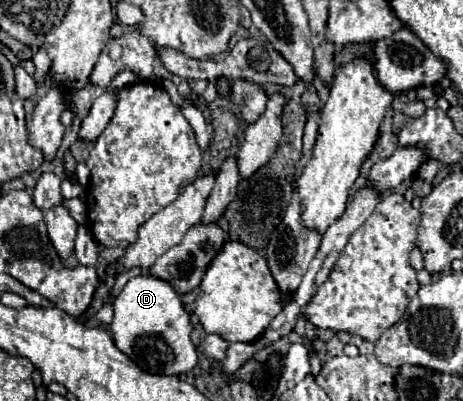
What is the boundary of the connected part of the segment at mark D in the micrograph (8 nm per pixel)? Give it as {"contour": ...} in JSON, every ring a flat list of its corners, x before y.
{"contour":[[150,274,132,278,114,298,114,320,110,324,114,344,142,370,150,374,184,374,198,362,196,346,190,334,192,324,178,292,166,280]]}

